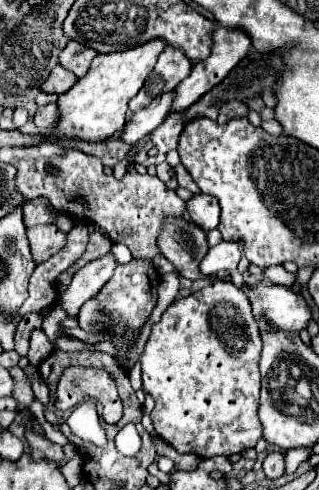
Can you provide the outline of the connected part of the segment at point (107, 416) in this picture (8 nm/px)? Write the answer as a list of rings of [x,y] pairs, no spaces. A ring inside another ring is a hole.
[[[70,367],[64,371],[58,391],[56,391],[56,407],[66,411],[82,399],[94,399],[102,403],[102,419],[106,423],[118,423],[122,417],[122,401],[116,393],[116,383],[102,369],[78,369]]]

